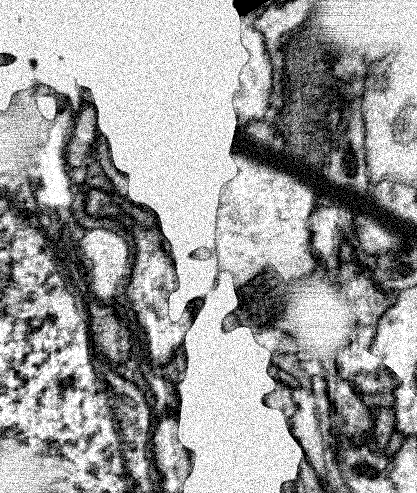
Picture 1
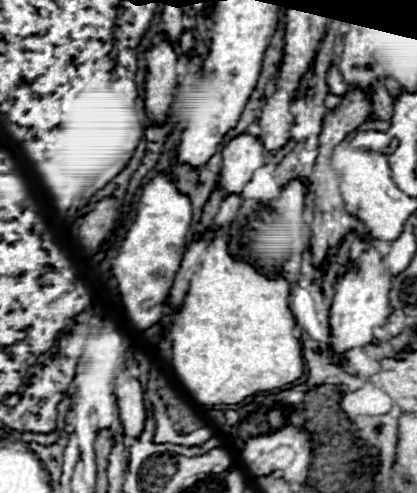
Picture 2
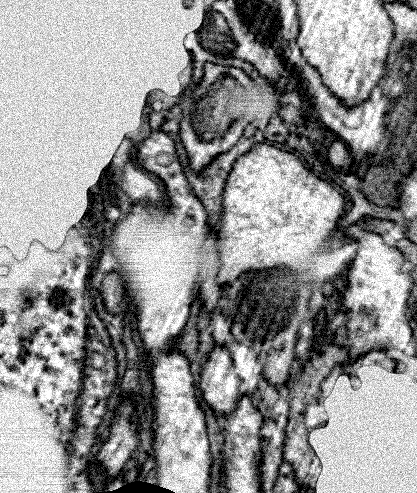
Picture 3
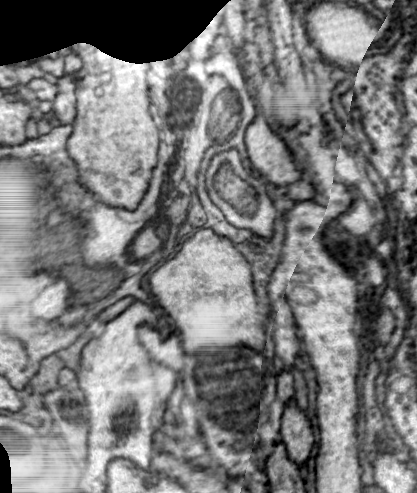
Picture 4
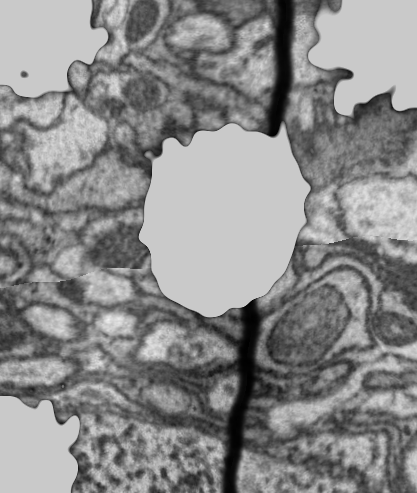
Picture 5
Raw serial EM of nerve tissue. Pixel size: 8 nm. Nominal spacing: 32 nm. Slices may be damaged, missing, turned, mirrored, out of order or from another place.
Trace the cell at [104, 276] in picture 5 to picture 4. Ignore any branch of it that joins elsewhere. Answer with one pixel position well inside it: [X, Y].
[296, 431]

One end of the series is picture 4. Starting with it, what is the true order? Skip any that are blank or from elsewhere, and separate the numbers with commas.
4, 3, 2, 1, 5

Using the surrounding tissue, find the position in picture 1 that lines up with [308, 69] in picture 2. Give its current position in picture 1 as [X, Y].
[313, 462]

